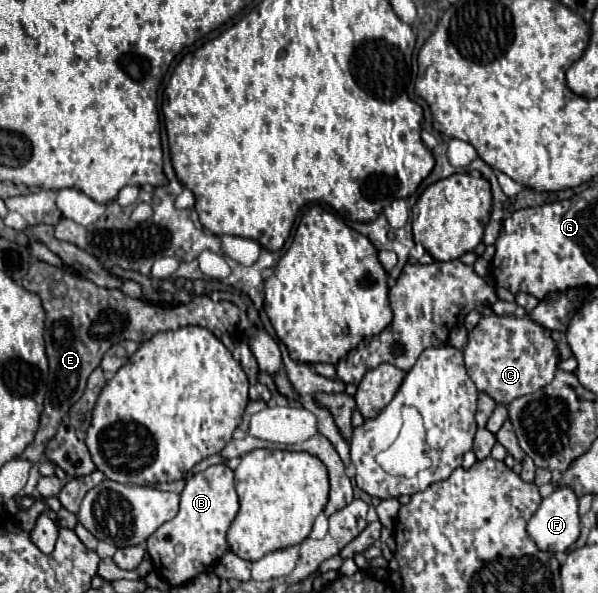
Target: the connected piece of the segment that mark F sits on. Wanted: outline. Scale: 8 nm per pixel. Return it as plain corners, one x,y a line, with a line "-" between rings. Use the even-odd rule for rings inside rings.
557,488
545,498
527,524
527,534
545,552
565,552
579,538
577,496
571,488

